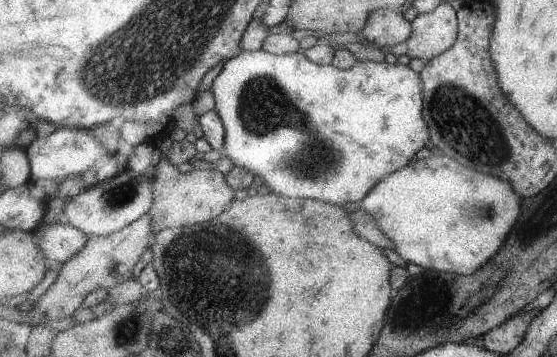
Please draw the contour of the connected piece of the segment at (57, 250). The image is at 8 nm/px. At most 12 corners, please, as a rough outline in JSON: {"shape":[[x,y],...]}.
{"shape":[[64,219],[37,237],[52,264],[73,259],[88,234]]}

